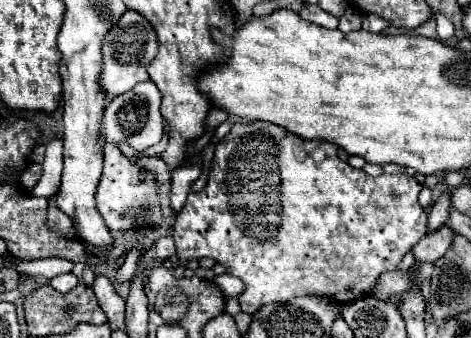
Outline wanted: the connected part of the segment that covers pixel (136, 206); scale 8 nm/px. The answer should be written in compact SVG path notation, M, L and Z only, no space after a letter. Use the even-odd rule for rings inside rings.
M111 142L109 146L105 146L105 164L97 186L97 206L109 230L141 230L163 226L157 178L147 170L139 168L137 164L133 164Z

